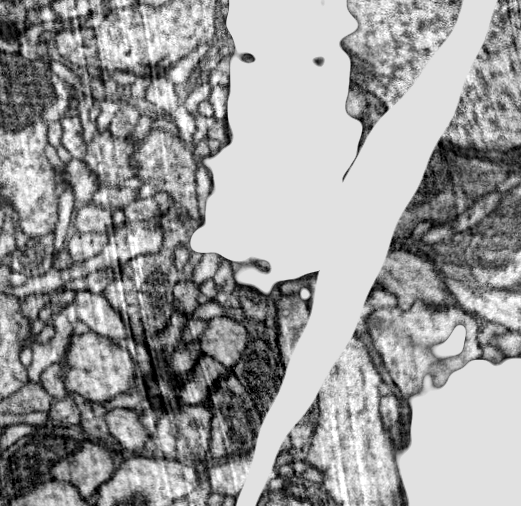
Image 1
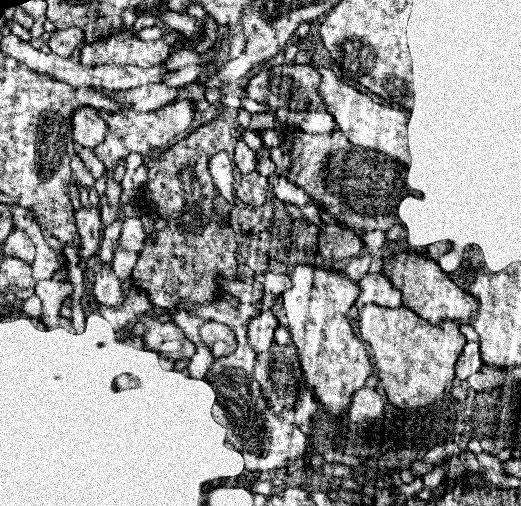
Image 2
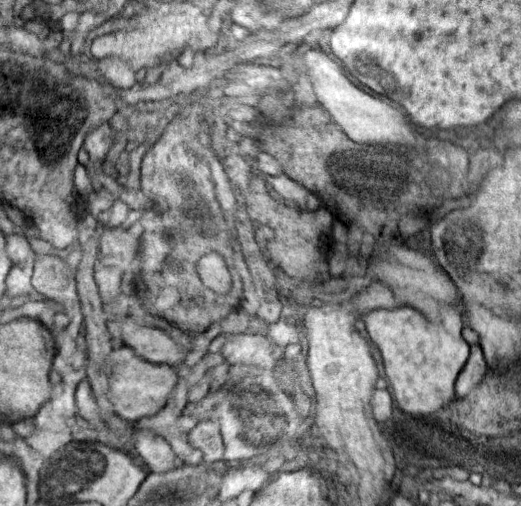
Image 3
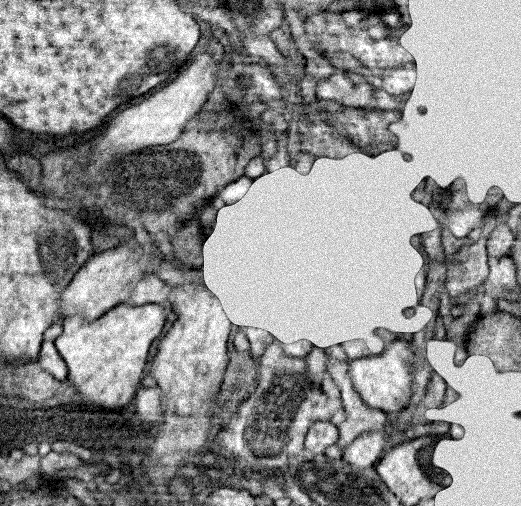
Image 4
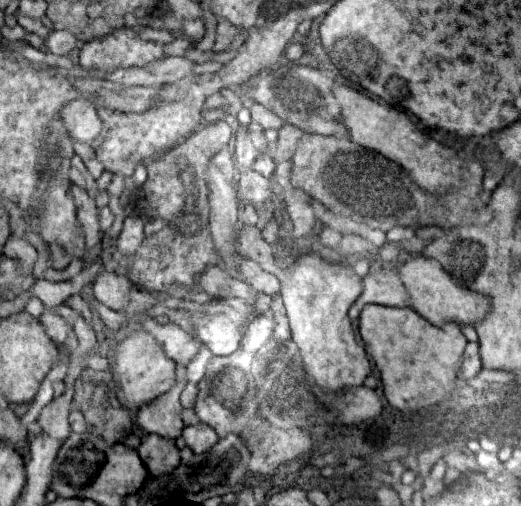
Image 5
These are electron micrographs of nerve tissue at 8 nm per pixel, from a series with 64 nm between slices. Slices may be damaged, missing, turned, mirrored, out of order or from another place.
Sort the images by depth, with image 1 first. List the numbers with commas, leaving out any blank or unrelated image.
1, 3, 4, 2, 5

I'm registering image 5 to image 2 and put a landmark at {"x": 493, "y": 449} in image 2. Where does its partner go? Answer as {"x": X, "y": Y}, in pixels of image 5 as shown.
{"x": 493, "y": 449}

